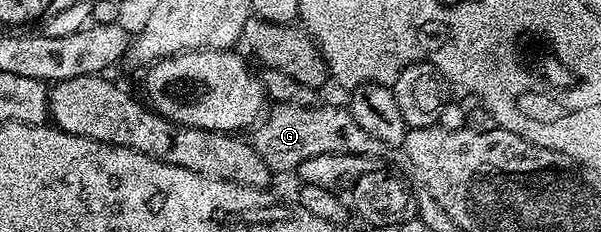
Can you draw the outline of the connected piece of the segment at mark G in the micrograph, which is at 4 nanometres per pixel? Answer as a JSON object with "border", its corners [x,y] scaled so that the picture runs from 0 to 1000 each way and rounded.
{"border":[[[461,444],[436,500],[421,578],[424,586],[416,586],[414,612],[428,642],[428,659],[434,659],[434,694],[441,694],[441,711],[448,711],[458,746],[489,741],[501,694],[529,668],[612,668],[636,685],[659,728],[684,720],[681,677],[671,647],[641,625],[641,608],[627,608],[627,591],[607,573],[607,556],[601,556],[601,539],[587,522],[576,457],[496,461],[486,444]]]}

